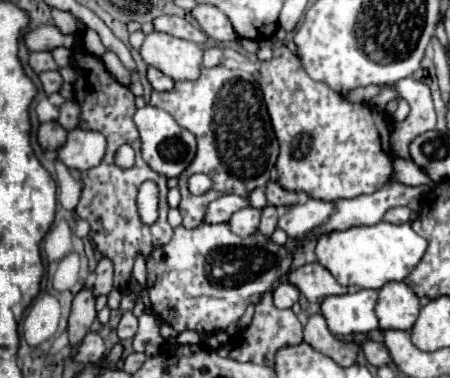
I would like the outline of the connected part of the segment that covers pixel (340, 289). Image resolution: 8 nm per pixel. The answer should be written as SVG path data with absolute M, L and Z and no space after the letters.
M319 262L305 264L297 270L291 270L289 272L289 284L297 286L299 292L309 302L321 302L327 296L337 296L337 294L347 294L349 292Z

